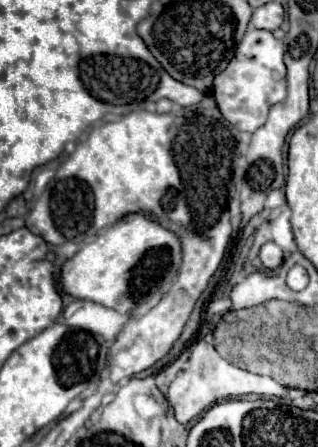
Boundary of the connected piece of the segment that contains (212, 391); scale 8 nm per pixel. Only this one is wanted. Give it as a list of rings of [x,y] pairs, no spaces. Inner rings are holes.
[[[200,345],[196,349],[192,349],[190,353],[192,357],[192,371],[184,371],[184,375],[178,375],[168,389],[168,401],[176,413],[176,419],[180,423],[188,423],[194,417],[198,417],[202,411],[206,411],[208,407],[212,407],[218,401],[224,399],[240,399],[242,395],[248,393],[260,393],[265,398],[274,398],[275,383],[278,383],[272,377],[263,375],[254,375],[250,371],[244,371],[240,367],[230,365],[224,357],[220,357],[216,353],[216,349],[212,345]]]

